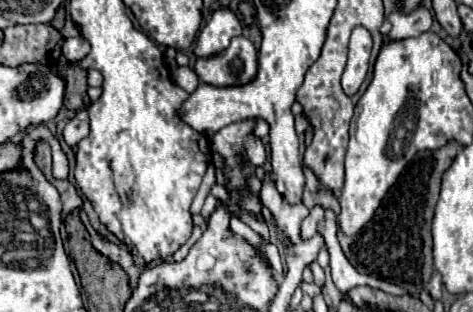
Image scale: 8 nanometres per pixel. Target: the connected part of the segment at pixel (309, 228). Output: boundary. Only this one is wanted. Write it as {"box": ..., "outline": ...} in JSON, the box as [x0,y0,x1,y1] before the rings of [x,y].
{"box":[302,206,324,240],"outline":[[[314,206],[314,208],[310,208],[310,214],[302,222],[302,238],[308,240],[308,238],[320,234],[322,228],[324,228],[324,208]]]}

